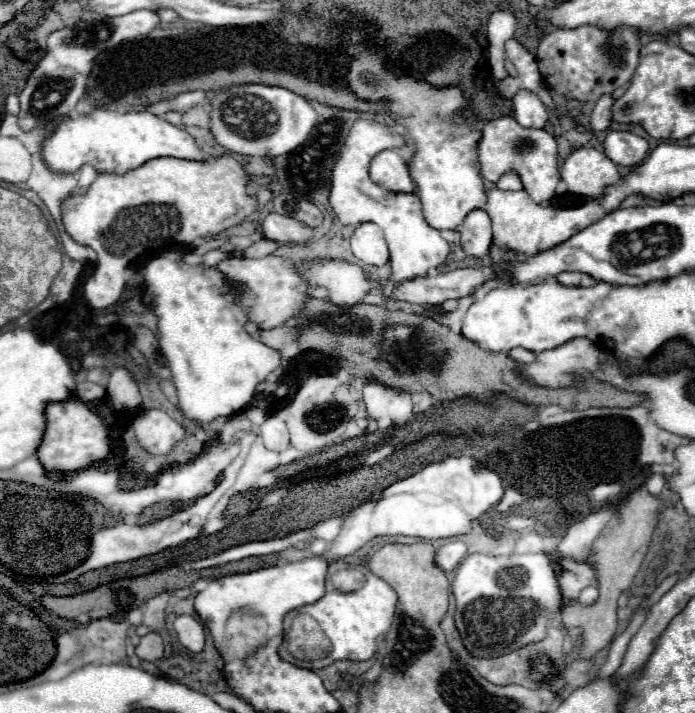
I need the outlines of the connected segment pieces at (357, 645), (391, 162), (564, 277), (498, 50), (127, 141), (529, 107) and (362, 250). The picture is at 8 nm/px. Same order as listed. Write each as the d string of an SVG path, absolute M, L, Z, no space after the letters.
M370 574L366 584L356 592L326 592L318 602L300 608L298 612L306 612L316 618L316 622L322 626L324 634L332 642L332 650L328 656L328 662L334 660L370 660L380 644L386 640L386 634L390 630L390 624L396 614L398 596L392 590L390 584L380 580L378 576Z
M384 150L370 162L370 178L392 192L414 192L414 182L406 166L408 162L396 150Z
M562 272L556 276L556 280L562 284L562 286L594 286L596 280L588 274L582 274L582 272Z
M498 10L490 16L490 20L488 20L488 42L490 42L488 60L490 60L492 74L496 80L502 80L508 76L506 68L504 68L504 58L506 58L504 44L506 44L506 40L514 38L514 32L516 32L516 20L510 12Z
M94 108L90 114L70 114L60 118L54 132L40 144L44 164L56 174L72 174L84 164L96 168L96 172L126 174L142 166L144 162L160 156L174 156L186 160L204 160L194 138L160 116L148 110L116 112L112 108Z
M528 94L524 100L526 102L518 102L520 98L516 96L514 102L516 102L516 120L526 126L526 128L542 128L548 120L548 112L546 112L546 106L538 100L538 96L532 96Z
M364 222L360 224L352 238L352 252L356 258L360 258L364 264L372 264L372 266L384 266L390 258L388 254L388 246L384 240L384 234L380 230L380 226L376 226L374 222Z

